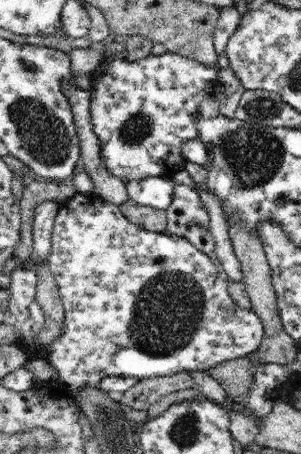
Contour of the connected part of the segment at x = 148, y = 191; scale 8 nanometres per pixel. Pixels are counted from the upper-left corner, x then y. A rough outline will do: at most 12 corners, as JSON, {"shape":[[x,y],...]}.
{"shape":[[169,175],[124,182],[129,198],[166,211],[174,196]]}

